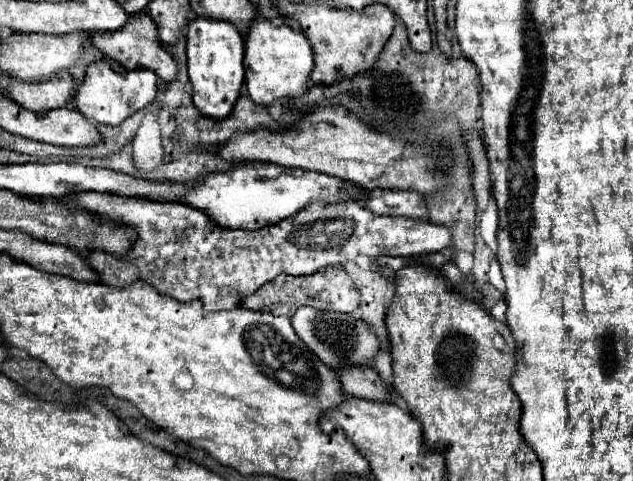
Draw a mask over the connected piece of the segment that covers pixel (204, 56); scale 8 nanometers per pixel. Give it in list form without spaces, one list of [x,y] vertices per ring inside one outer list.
[[[196,17],[188,23],[186,33],[186,55],[188,55],[188,75],[194,89],[194,105],[214,119],[222,119],[234,107],[240,87],[244,81],[244,37],[240,31],[222,19]]]

